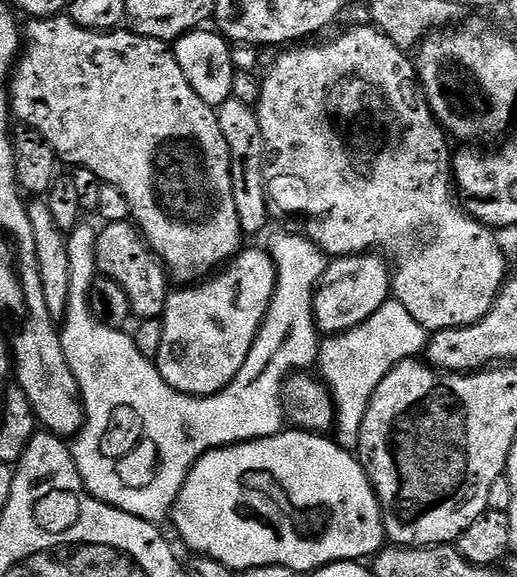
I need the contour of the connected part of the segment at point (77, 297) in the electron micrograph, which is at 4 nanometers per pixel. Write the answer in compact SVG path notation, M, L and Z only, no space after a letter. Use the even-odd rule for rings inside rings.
M84 222L66 236L70 254L70 298L60 328L60 341L84 399L84 429L71 441L72 461L78 466L84 489L95 500L143 520L167 521L199 456L211 448L244 444L248 440L261 440L285 431L284 382L290 374L311 369L311 364L313 367L320 359L322 336L316 331L314 294L326 267L326 256L307 235L291 236L284 232L273 238L270 255L276 267L274 298L242 370L238 370L236 377L221 392L212 396L187 396L165 382L155 363L144 357L127 331L106 326L92 313L88 295L92 283L98 278L96 234L97 229Z

